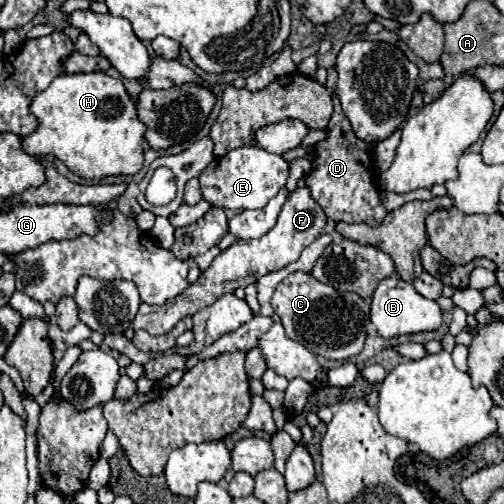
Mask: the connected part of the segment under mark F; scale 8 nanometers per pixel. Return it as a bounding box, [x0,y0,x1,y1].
[133,187,327,335]

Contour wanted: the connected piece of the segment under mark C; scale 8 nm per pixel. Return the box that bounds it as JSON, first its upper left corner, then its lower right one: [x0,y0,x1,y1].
[271,273,369,361]

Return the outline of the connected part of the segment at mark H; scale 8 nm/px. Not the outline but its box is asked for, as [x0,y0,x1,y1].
[23,73,147,179]

